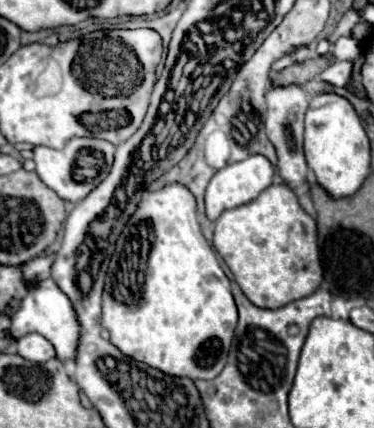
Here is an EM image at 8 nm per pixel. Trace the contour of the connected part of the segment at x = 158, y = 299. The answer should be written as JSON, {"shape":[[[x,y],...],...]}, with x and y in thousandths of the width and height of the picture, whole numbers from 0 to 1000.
{"shape":[[[452,432],[430,446],[388,446],[350,521],[313,558],[307,591],[275,680],[275,764],[297,778],[297,801],[340,834],[393,848],[463,881],[575,886],[607,848],[607,825],[628,776],[628,703],[618,661],[596,638],[570,577],[537,544],[527,479],[489,432]]]}

